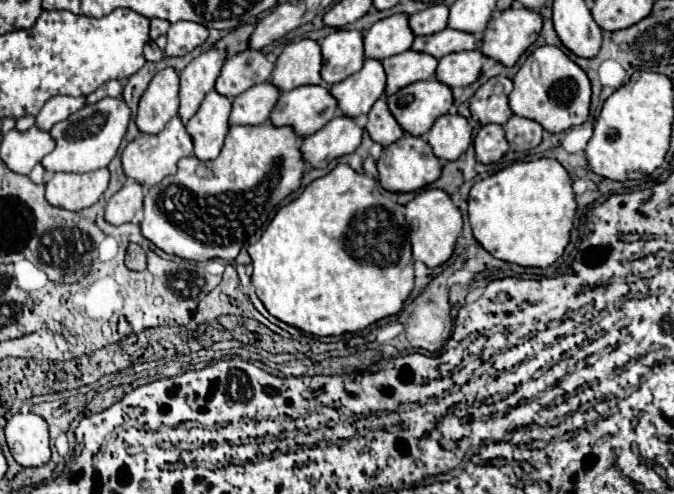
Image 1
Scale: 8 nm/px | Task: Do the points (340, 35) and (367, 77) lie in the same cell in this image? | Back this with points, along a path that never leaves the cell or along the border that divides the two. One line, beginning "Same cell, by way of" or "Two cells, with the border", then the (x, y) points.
Two cells, with the border (328, 86), (340, 83), (343, 79), (360, 71), (366, 59)

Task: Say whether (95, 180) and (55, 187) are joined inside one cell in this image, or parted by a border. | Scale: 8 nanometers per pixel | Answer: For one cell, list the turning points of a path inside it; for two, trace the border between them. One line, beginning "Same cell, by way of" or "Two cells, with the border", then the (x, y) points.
Same cell, by way of (70, 188)

